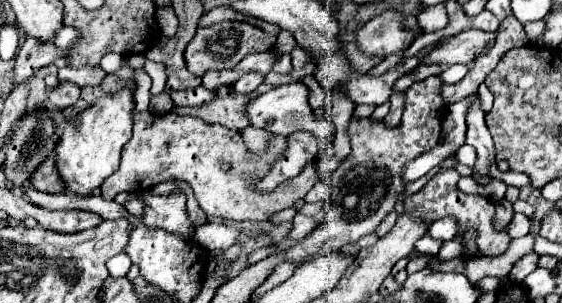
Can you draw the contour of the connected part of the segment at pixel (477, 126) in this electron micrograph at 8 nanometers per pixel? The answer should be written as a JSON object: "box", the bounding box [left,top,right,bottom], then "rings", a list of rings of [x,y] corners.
{"box":[466,94,496,174],"rings":[[[474,94],[474,102],[470,102],[470,110],[466,114],[466,124],[468,124],[466,142],[470,146],[474,146],[476,152],[478,152],[478,160],[476,160],[474,170],[480,172],[480,174],[486,174],[488,164],[496,156],[496,150],[494,150],[492,136],[490,136],[490,132],[486,128],[486,122],[484,122],[484,110],[482,110],[478,94]]]}

